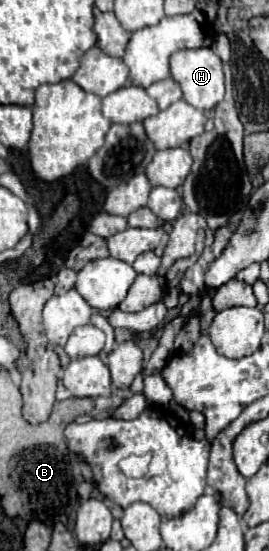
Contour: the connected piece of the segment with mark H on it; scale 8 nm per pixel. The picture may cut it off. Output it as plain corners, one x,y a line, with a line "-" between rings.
198,47
198,49
180,49
170,57
170,73
174,81
182,89
184,101
194,105
200,111
214,109
222,97
224,97
224,73
222,73
222,61
220,57
208,49
208,47

